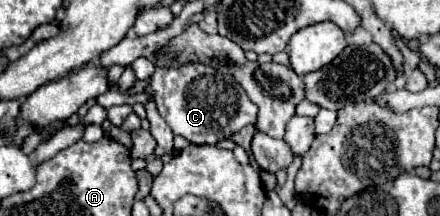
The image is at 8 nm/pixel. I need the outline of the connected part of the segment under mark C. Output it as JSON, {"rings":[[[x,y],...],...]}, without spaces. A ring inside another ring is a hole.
{"rings":[[[201,61],[181,67],[157,67],[151,77],[151,91],[161,117],[175,135],[185,137],[193,145],[215,145],[239,133],[245,125],[255,123],[259,109],[247,97],[235,77]]]}

